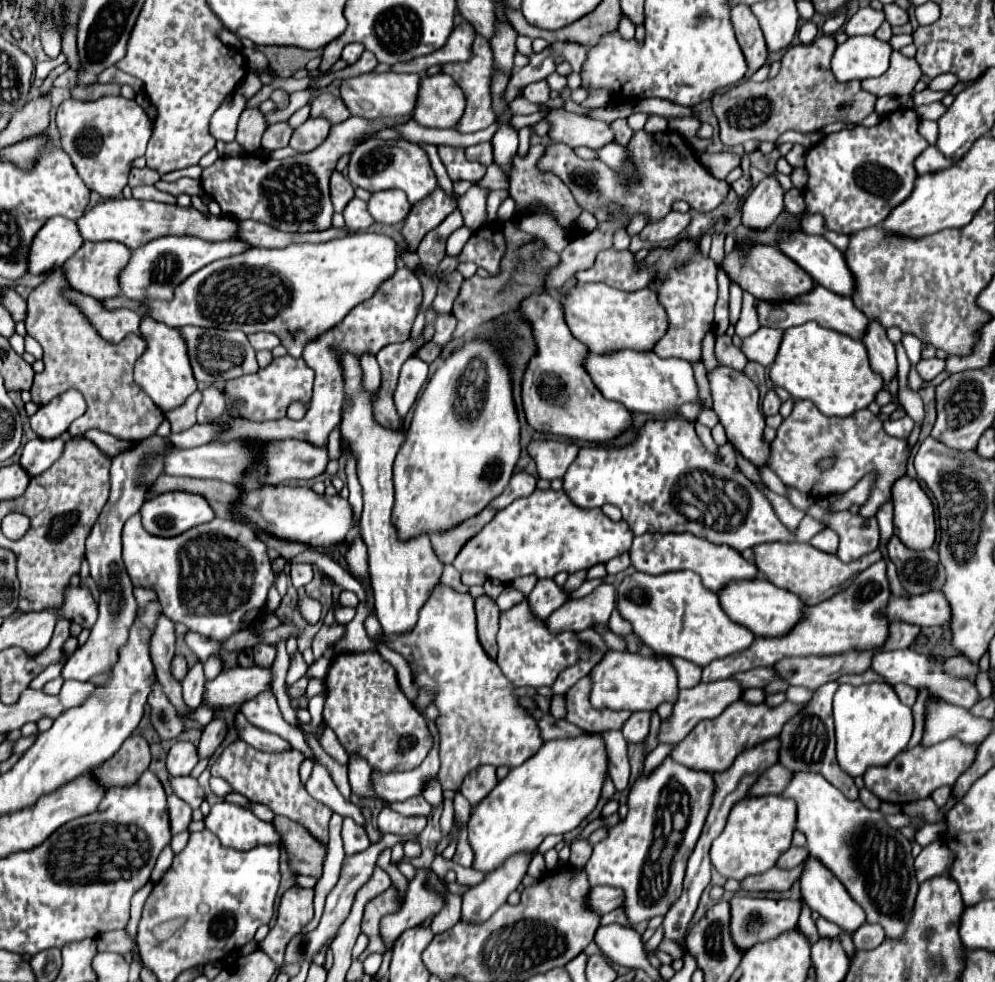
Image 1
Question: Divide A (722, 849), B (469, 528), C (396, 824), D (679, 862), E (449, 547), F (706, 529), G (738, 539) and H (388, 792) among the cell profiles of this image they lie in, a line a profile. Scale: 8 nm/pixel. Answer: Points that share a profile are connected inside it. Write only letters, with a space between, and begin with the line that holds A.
A
B E
C
D
F G
H

